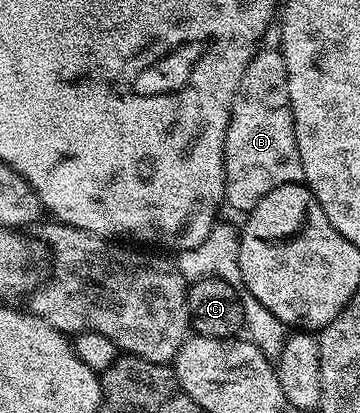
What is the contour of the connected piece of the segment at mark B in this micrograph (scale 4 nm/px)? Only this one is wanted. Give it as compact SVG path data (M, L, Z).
M262 48L252 56L248 68L244 68L244 76L240 76L240 84L236 84L236 96L232 96L232 112L228 120L228 132L224 140L224 168L226 169L225 205L234 210L248 212L272 192L272 188L280 188L293 182L305 183L304 164L300 164L300 148L296 148L296 132L294 117L290 111L288 100L288 68L284 64L281 49Z

